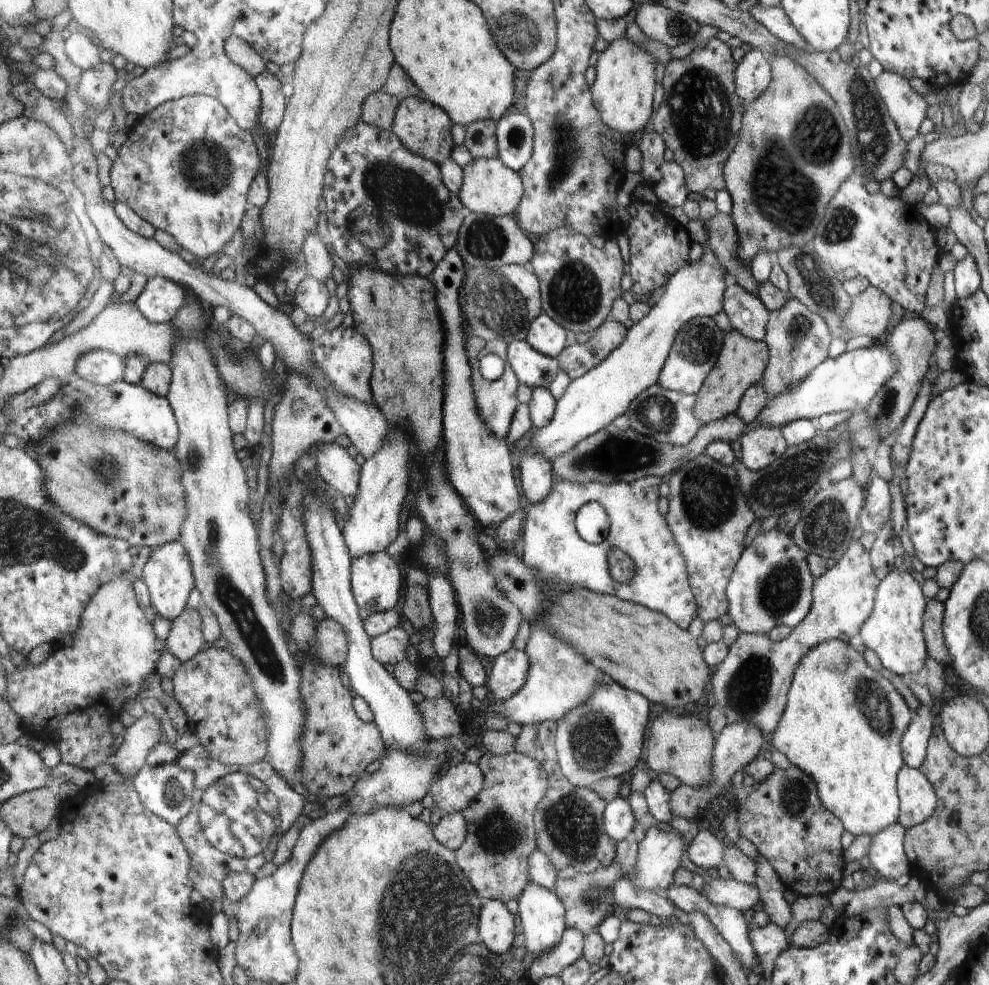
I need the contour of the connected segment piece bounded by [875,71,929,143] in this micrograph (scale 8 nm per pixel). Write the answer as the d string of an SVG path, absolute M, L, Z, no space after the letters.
M882 71L875 79L875 86L891 117L895 120L895 124L898 126L900 137L906 143L914 140L918 136L920 124L927 118L926 111L929 105L924 100L923 95L912 89L908 78L890 71Z

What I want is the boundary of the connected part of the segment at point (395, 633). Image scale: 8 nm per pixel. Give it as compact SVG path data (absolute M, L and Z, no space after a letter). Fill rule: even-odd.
M402 626L394 627L371 640L371 651L384 666L396 664L406 656L409 634Z

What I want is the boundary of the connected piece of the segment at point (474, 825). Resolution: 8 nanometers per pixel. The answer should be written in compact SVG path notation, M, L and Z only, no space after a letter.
M515 750L505 755L483 751L477 765L483 774L483 787L468 808L461 812L467 819L467 840L456 849L456 858L460 870L467 875L468 882L475 887L481 899L498 899L502 902L516 900L530 884L530 857L538 849L533 818L538 802L548 790L547 772L537 760Z

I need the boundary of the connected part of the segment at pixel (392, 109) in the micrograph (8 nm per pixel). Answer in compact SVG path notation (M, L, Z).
M383 89L371 94L363 103L362 120L380 130L390 131L394 126L395 114L399 110L399 99L386 94Z

